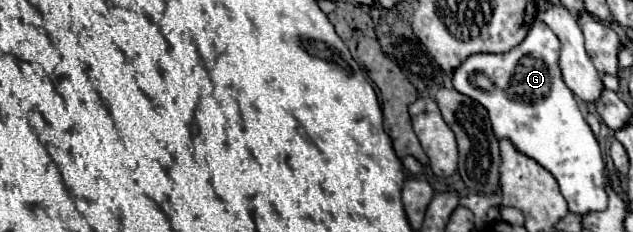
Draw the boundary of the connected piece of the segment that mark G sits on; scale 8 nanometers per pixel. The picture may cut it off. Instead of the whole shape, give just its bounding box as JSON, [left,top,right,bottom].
[453,21,609,215]

